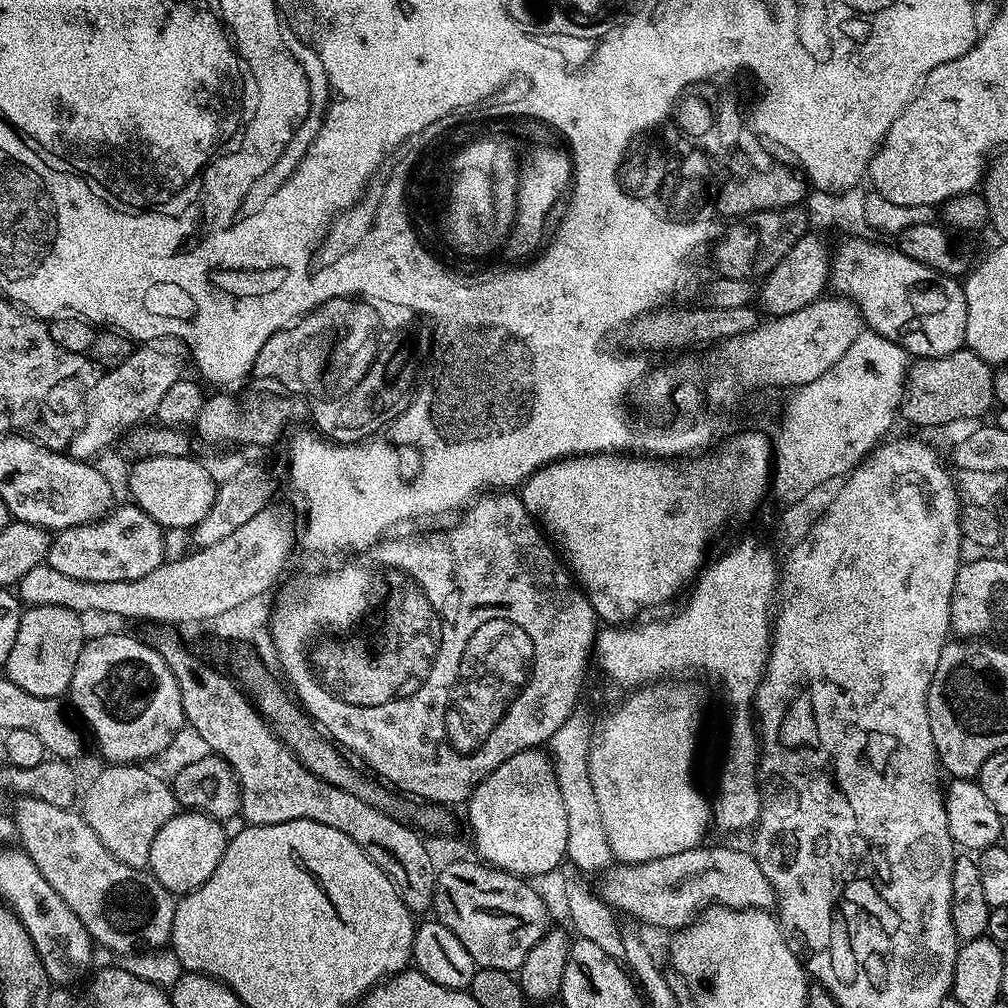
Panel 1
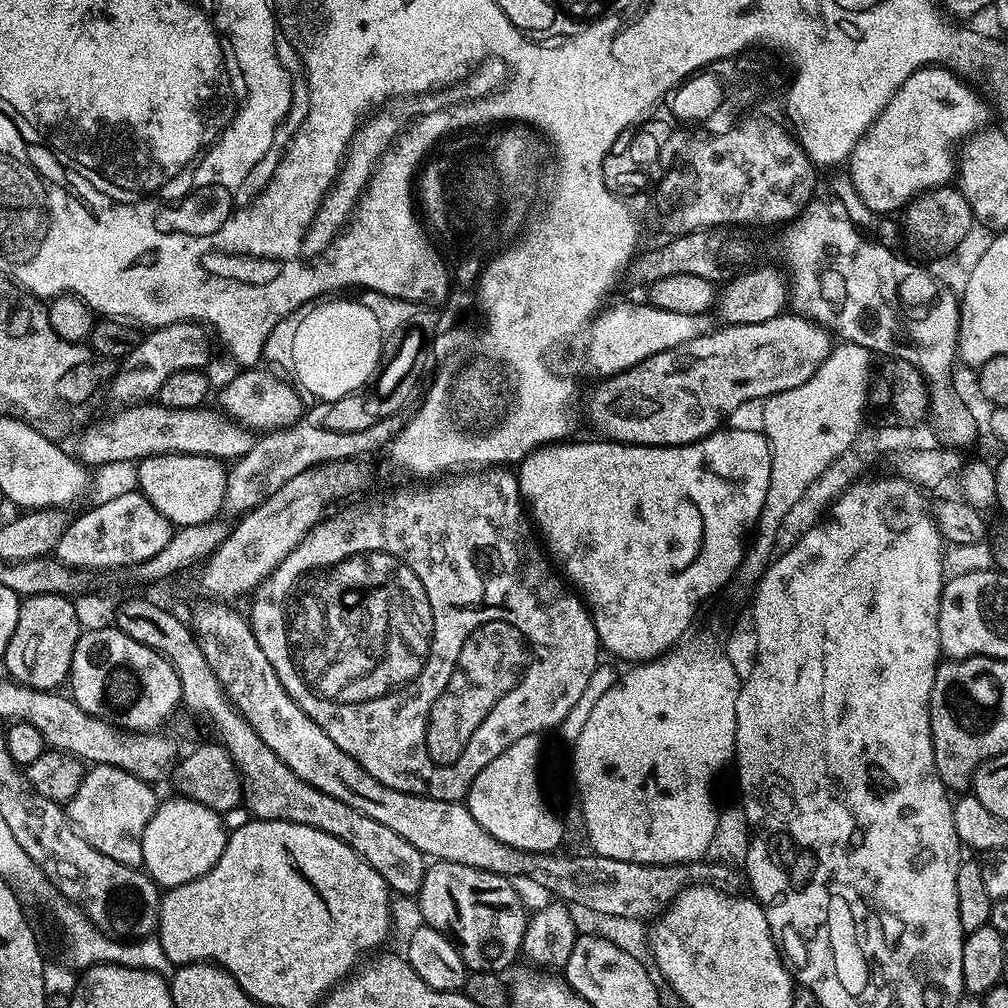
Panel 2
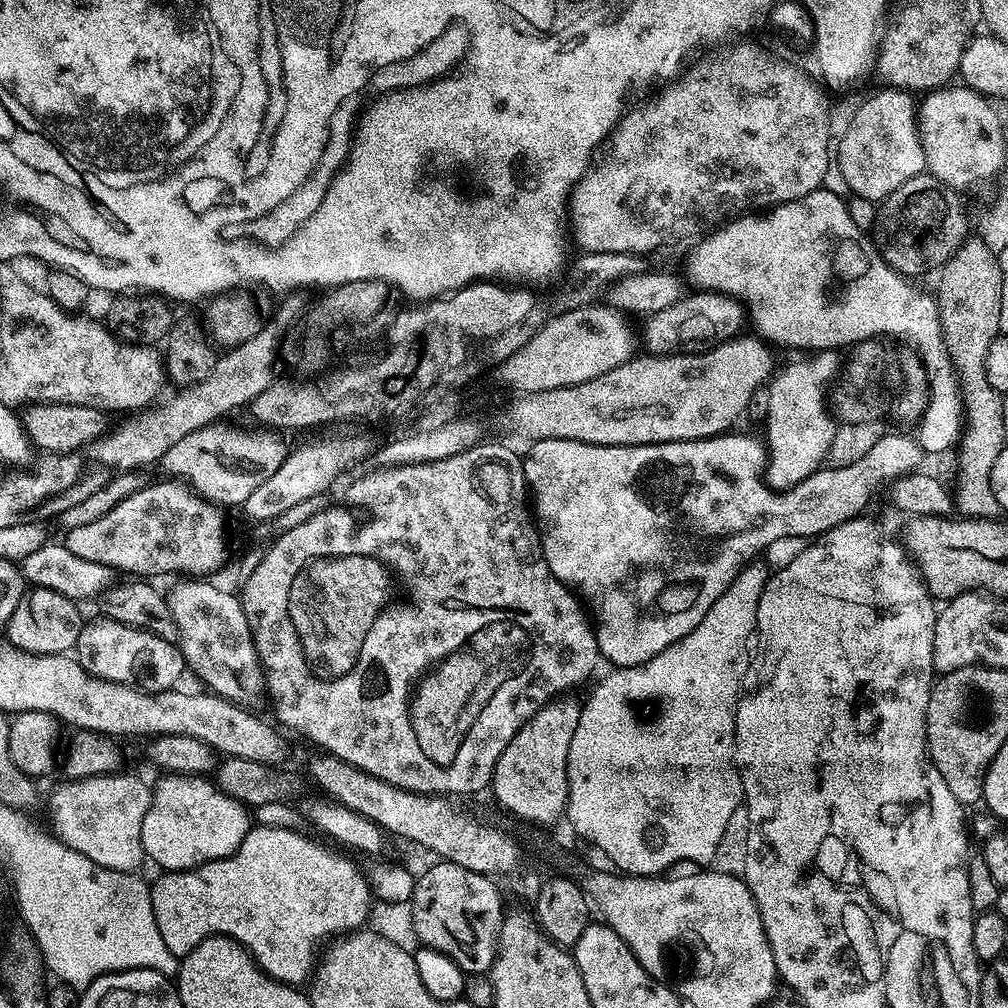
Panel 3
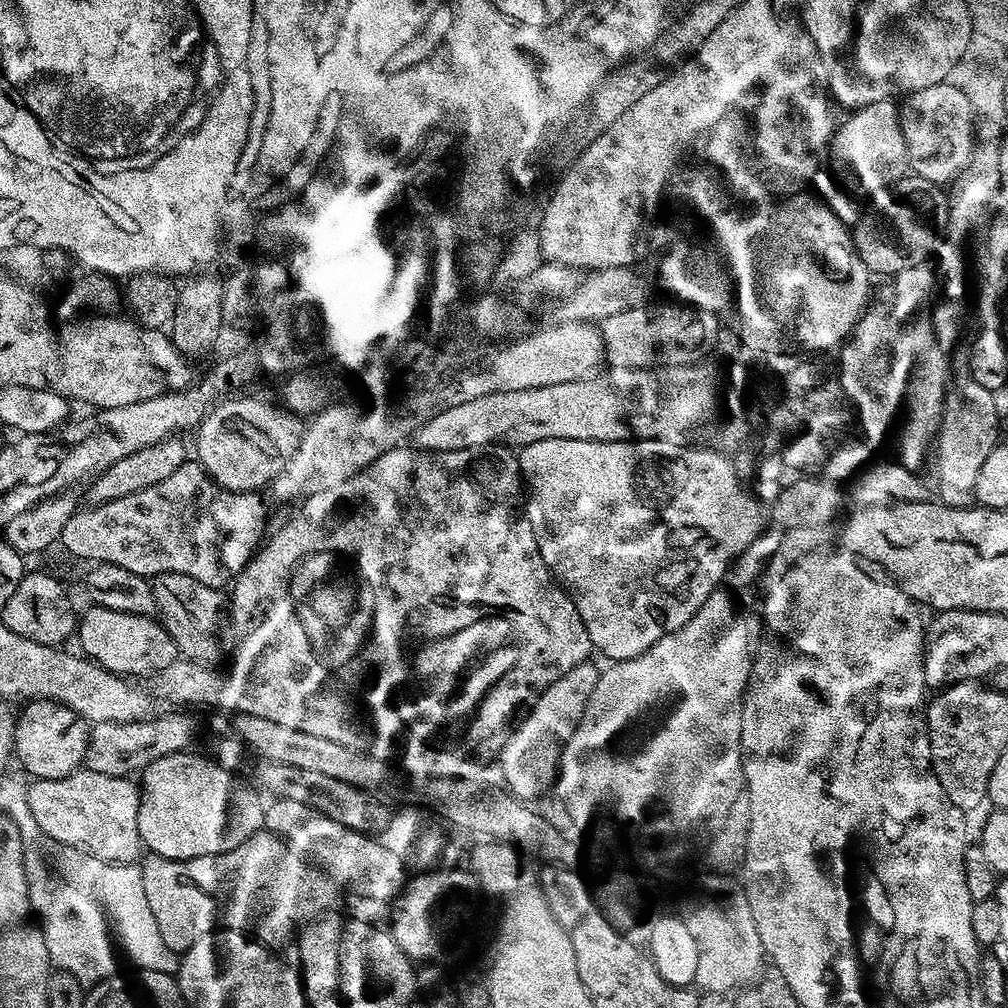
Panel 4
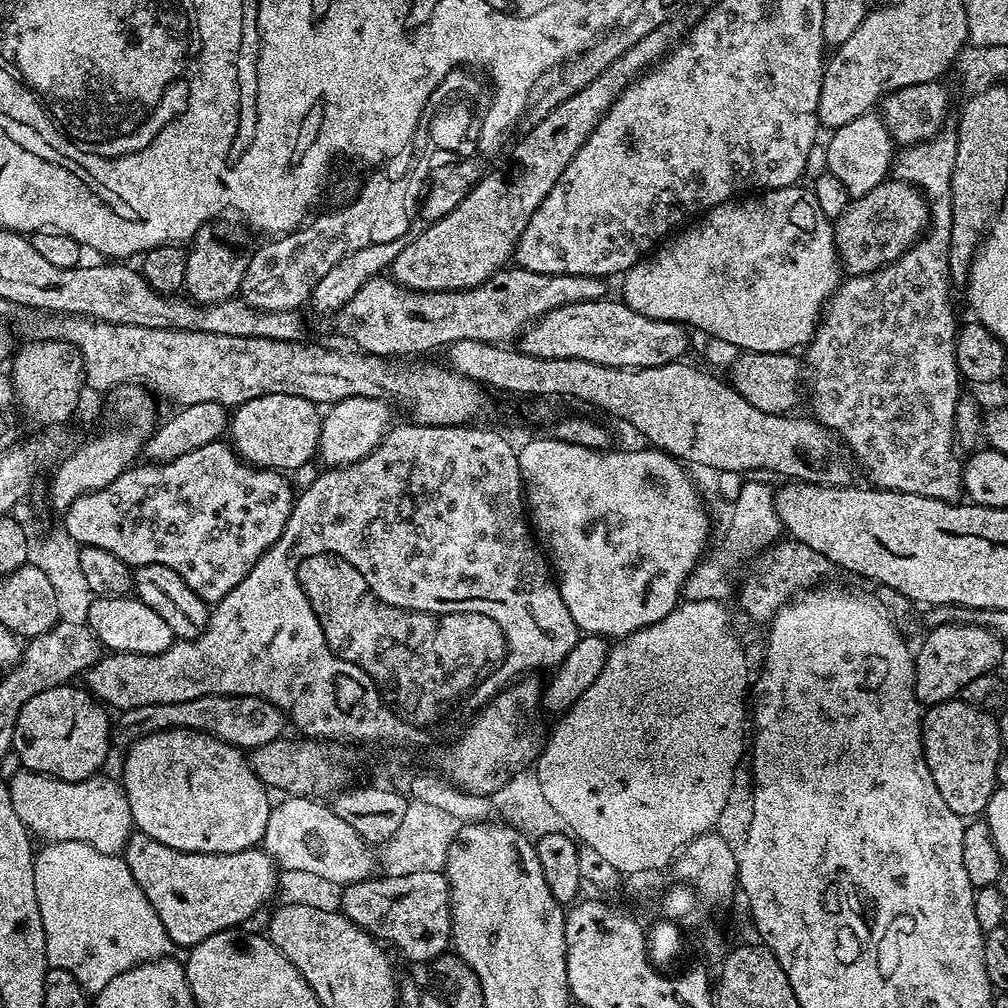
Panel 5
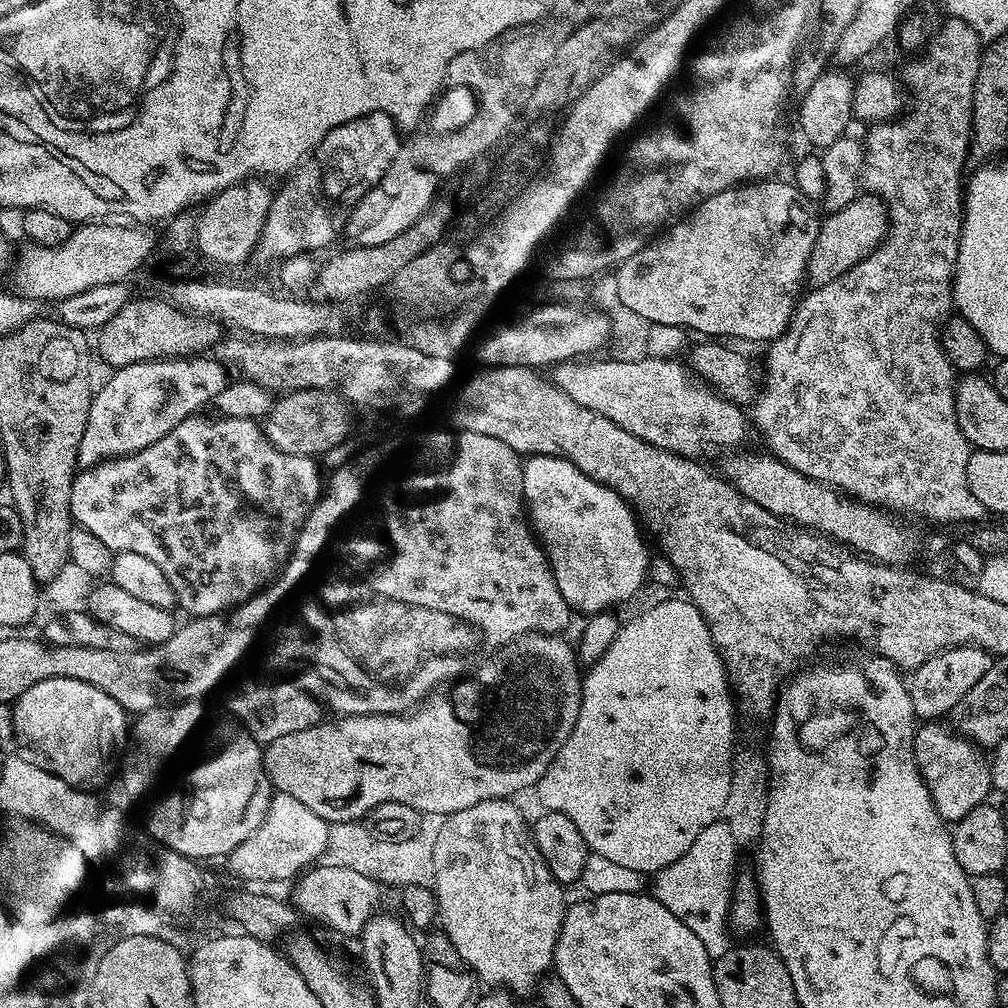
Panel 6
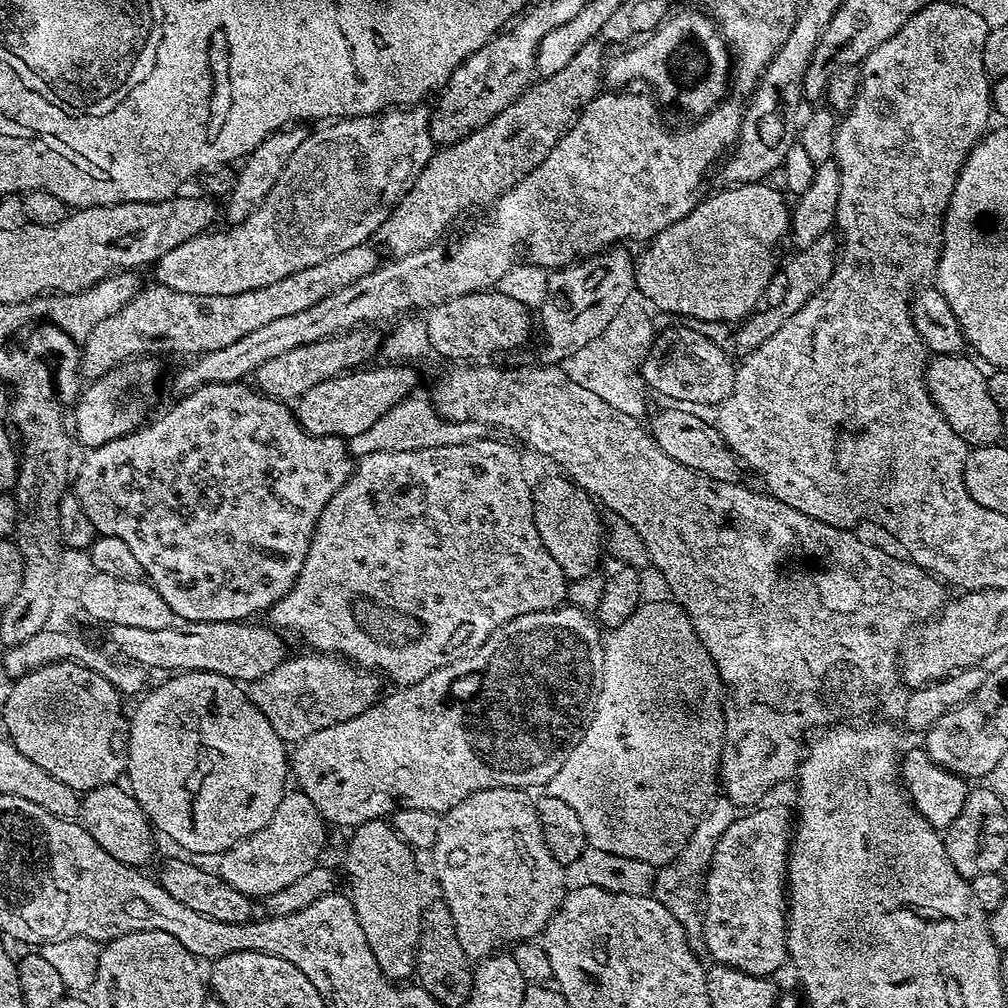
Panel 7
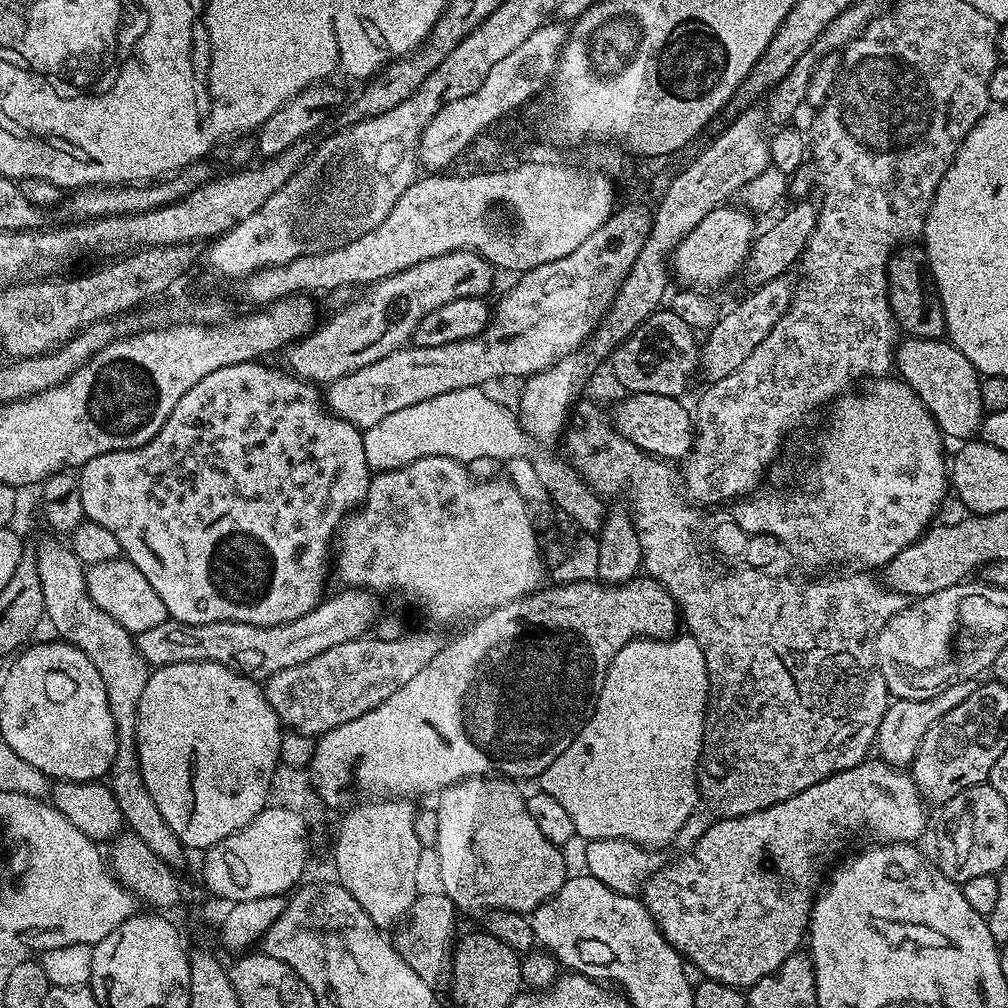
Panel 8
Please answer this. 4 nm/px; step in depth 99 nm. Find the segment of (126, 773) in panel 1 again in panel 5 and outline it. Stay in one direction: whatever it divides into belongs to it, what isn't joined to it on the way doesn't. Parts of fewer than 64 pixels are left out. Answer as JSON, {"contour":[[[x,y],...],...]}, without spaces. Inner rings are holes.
{"contour":[[[17,770],[11,773],[8,780],[10,790],[10,802],[14,802],[14,811],[18,818],[26,825],[33,837],[44,842],[55,842],[57,840],[73,840],[74,842],[86,842],[94,846],[94,850],[102,850],[102,854],[115,856],[123,853],[128,845],[128,839],[132,837],[134,825],[130,814],[130,802],[126,798],[123,787],[116,784],[105,774],[91,776],[89,780],[70,782],[59,780],[57,776],[44,776],[40,772]]]}

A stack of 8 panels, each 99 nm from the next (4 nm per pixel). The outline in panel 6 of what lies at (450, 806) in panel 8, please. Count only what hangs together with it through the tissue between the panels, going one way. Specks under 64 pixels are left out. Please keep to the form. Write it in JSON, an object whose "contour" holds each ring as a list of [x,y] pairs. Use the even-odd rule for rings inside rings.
{"contour":[[[508,798],[487,800],[443,817],[444,825],[434,836],[434,891],[442,931],[454,942],[454,950],[462,954],[477,981],[496,990],[519,994],[531,988],[533,991],[553,967],[566,899],[565,889],[550,874],[534,842],[529,821],[524,821],[519,806],[512,803],[516,802]]]}

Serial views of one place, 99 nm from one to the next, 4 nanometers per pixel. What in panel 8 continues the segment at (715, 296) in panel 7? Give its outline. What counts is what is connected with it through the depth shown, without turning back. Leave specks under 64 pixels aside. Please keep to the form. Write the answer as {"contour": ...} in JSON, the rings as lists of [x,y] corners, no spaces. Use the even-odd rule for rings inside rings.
{"contour":[[[733,206],[715,208],[694,230],[688,232],[686,238],[676,247],[672,254],[673,271],[685,281],[685,285],[700,290],[703,284],[716,284],[736,272],[736,267],[743,265],[748,258],[748,250],[752,246],[753,217],[747,211],[739,212]]]}

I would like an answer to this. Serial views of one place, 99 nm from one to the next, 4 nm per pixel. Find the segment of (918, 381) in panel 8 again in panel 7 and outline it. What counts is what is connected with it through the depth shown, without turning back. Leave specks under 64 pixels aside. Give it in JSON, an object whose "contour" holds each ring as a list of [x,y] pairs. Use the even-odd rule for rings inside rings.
{"contour":[[[933,355],[924,370],[924,385],[946,422],[950,422],[950,430],[954,430],[958,438],[962,438],[970,446],[995,444],[1001,439],[1002,410],[994,402],[994,398],[990,398],[985,369],[971,355]]]}

